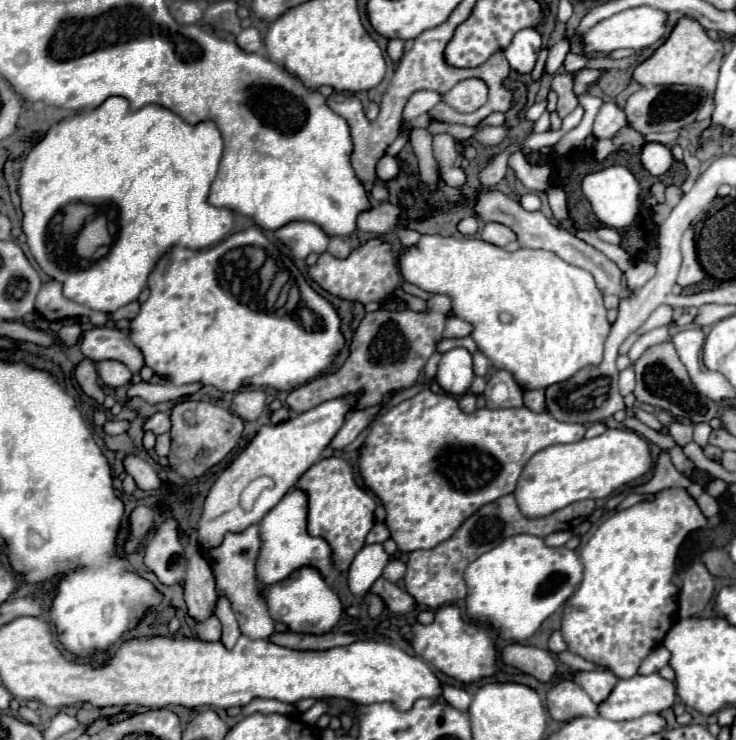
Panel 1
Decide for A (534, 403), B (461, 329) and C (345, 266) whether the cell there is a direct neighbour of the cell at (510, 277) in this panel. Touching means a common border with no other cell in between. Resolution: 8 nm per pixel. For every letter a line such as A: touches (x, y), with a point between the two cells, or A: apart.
A: touches (534, 389)
B: touches (465, 320)
C: touches (398, 267)

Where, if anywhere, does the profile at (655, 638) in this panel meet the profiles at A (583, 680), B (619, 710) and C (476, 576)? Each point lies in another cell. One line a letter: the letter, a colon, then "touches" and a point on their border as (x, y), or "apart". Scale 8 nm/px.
A: touches (611, 672)
B: touches (628, 677)
C: touches (580, 580)

